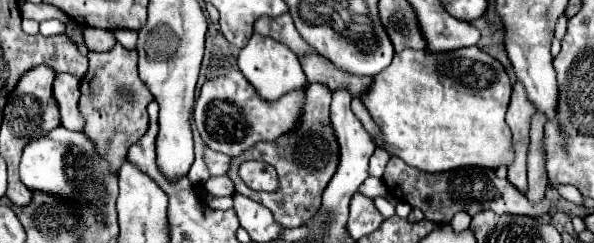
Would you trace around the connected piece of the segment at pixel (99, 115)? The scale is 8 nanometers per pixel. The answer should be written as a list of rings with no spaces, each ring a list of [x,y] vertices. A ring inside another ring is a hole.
[[[115,44],[109,52],[89,52],[89,72],[81,80],[81,100],[79,100],[79,112],[85,118],[83,134],[95,144],[97,152],[107,158],[111,172],[117,172],[129,146],[135,144],[145,134],[145,130],[147,130],[147,104],[151,100],[153,100],[151,92],[145,88],[143,82],[139,82],[139,76],[137,76],[135,50],[127,50],[119,44]]]

